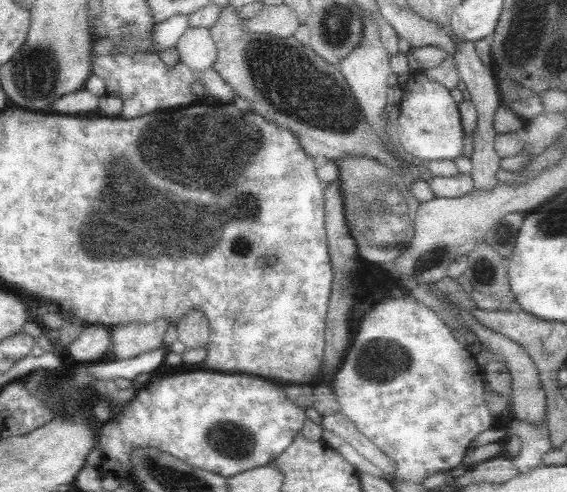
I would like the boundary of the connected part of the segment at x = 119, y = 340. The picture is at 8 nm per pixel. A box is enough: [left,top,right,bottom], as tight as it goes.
[111,318,169,359]

